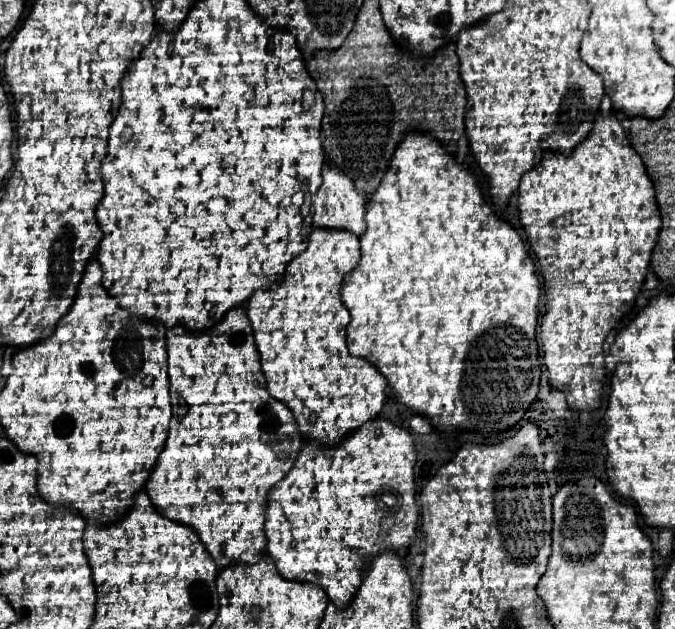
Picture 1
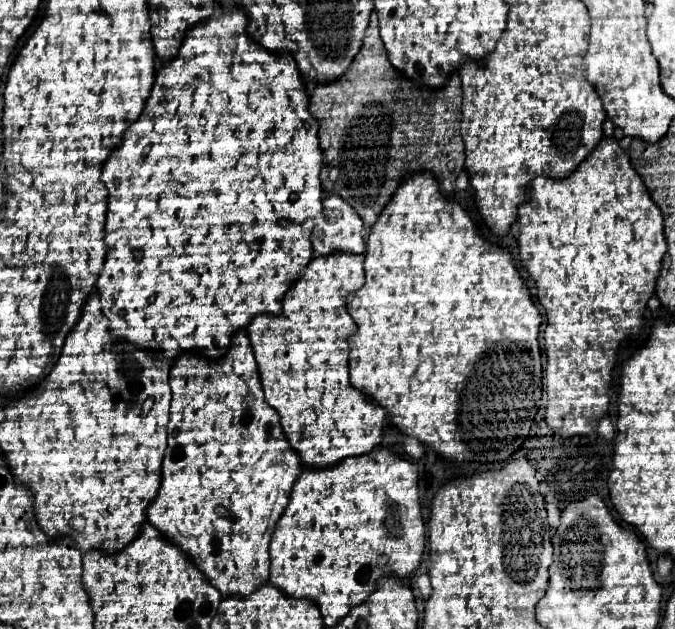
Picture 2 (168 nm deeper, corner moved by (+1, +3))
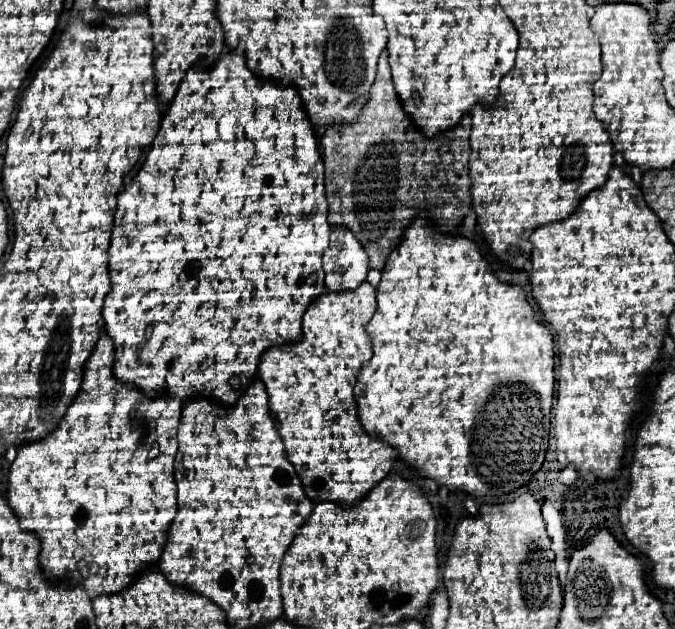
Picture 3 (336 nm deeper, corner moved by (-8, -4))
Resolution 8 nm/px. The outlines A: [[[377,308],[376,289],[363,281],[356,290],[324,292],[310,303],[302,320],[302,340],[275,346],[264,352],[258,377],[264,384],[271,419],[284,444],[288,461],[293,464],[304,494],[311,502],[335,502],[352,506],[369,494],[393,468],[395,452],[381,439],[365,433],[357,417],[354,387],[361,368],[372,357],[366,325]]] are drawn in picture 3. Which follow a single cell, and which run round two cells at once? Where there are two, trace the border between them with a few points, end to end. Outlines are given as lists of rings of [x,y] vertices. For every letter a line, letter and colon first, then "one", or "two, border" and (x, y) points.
A: one

